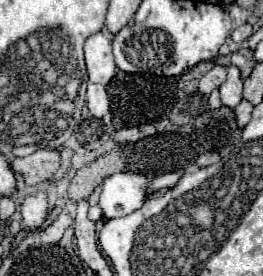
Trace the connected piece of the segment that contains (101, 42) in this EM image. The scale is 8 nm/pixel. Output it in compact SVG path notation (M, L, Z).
M103 31L91 35L85 41L85 63L87 63L88 80L104 86L109 84L111 77L117 71L113 53L111 53L111 39Z

